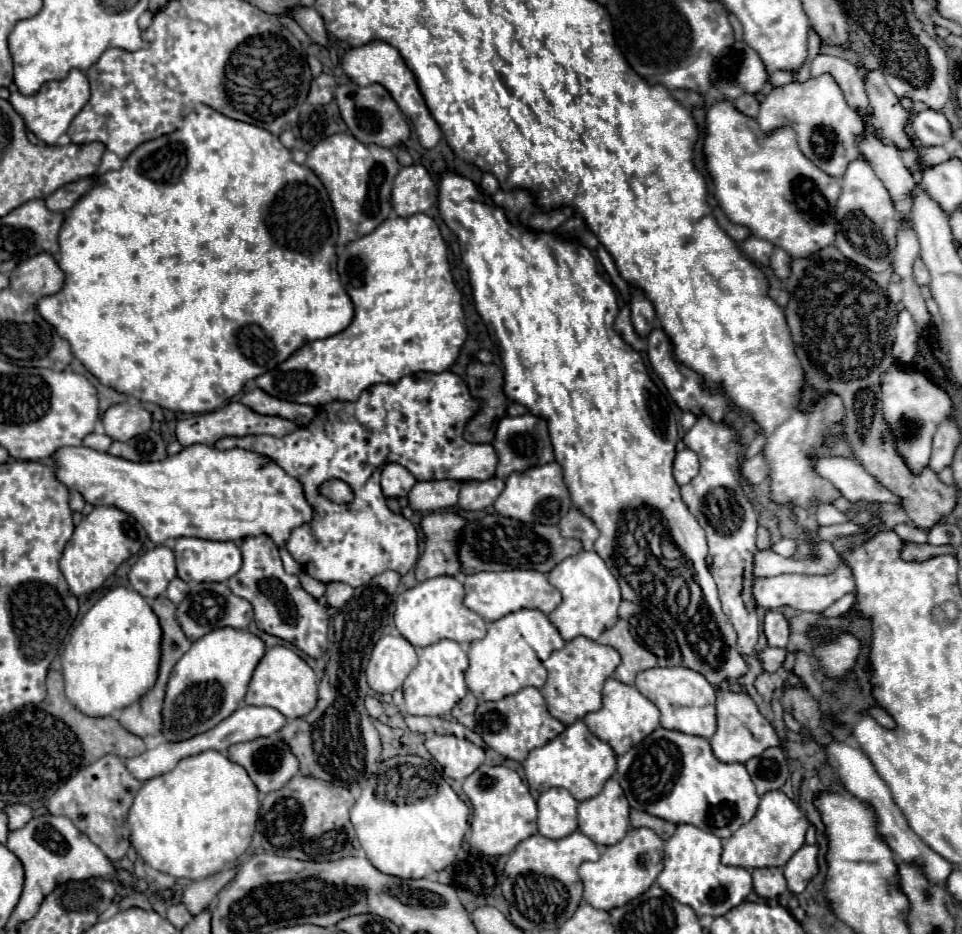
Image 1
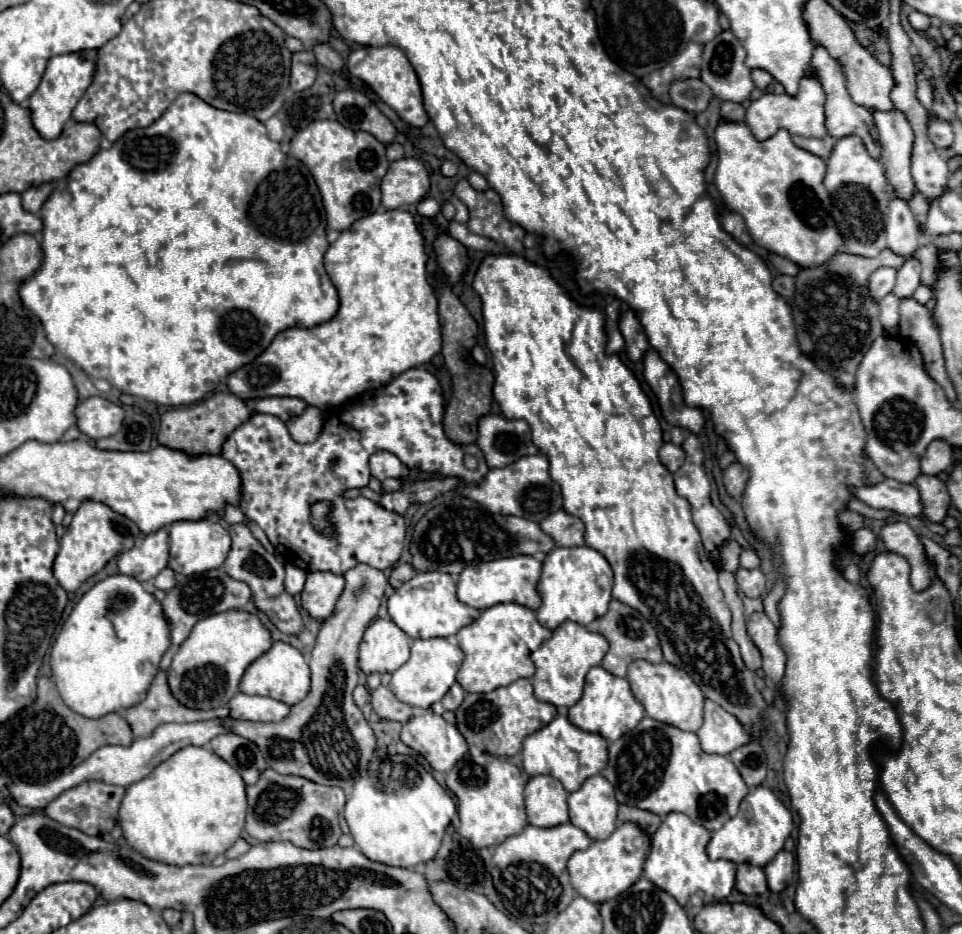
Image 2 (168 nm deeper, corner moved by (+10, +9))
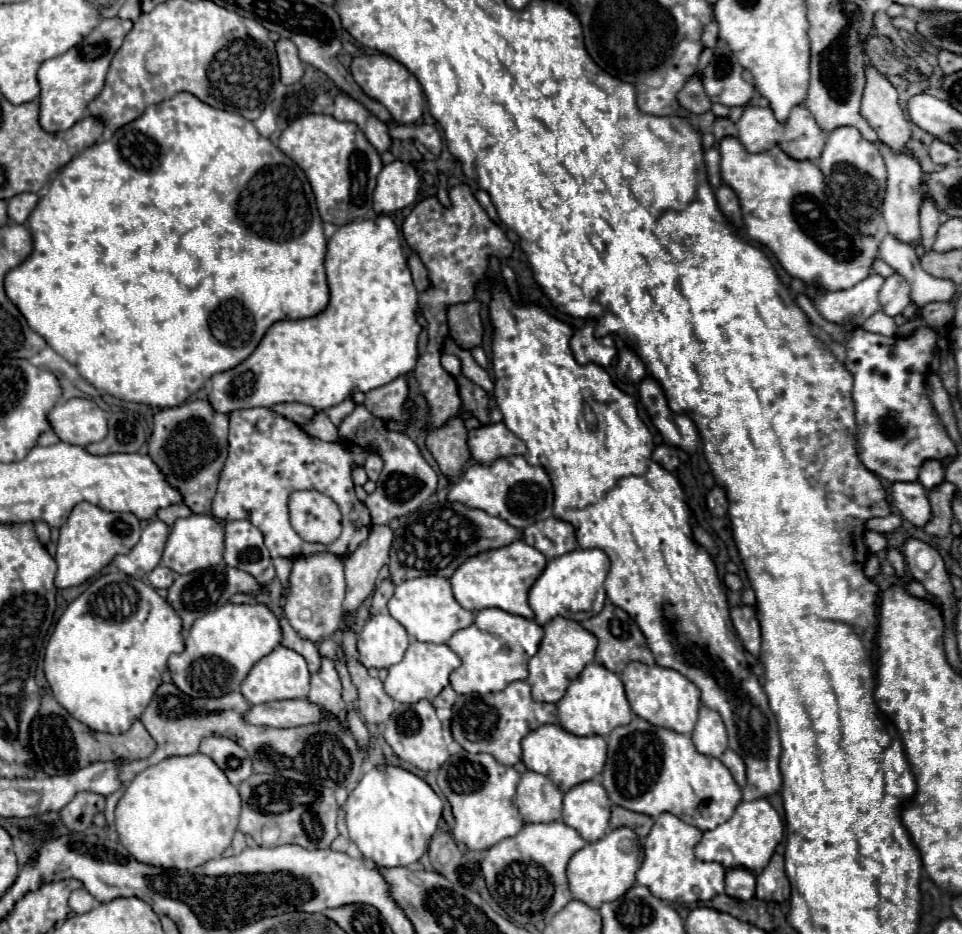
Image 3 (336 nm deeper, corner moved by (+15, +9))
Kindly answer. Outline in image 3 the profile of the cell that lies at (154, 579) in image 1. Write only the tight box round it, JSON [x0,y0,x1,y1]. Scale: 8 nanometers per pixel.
[114,519,168,577]

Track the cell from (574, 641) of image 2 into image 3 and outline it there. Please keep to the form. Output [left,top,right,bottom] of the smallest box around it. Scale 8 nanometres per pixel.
[528,617,596,703]

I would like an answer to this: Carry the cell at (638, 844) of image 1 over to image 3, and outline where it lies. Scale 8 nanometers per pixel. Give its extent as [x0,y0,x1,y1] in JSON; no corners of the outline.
[568,827,642,909]

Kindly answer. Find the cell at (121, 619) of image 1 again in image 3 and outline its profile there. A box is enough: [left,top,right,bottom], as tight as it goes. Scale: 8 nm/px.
[44,571,184,735]

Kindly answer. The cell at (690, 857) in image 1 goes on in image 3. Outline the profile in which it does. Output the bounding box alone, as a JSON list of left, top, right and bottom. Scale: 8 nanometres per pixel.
[636,813,724,903]

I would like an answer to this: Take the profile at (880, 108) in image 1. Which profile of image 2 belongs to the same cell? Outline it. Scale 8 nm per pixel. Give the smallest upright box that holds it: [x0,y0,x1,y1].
[873,111,915,199]

